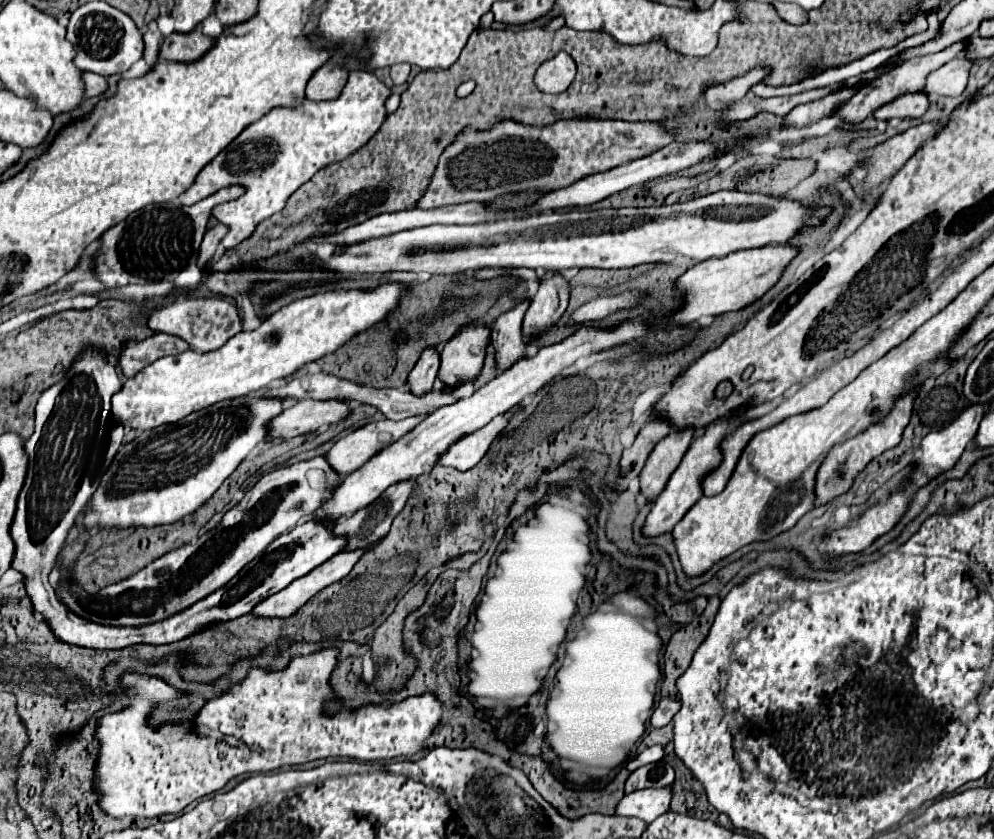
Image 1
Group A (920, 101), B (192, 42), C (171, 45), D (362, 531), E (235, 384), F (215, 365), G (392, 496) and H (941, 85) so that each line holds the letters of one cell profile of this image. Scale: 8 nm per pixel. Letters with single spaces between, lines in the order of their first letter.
A
B C
D G
E F
H

